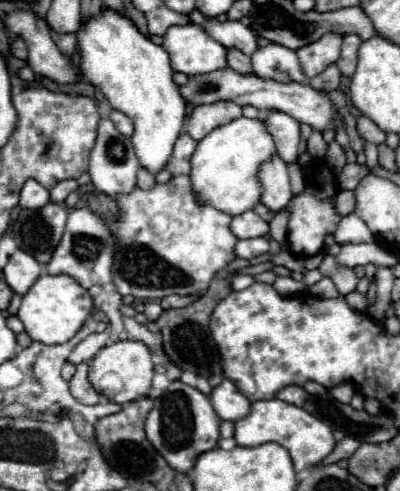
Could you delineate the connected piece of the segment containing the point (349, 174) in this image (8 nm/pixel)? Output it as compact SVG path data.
M352 162L352 164L346 164L342 168L342 172L336 176L336 184L340 190L354 190L360 180L364 176L368 176L372 170L366 166L366 164L358 164L358 162Z

